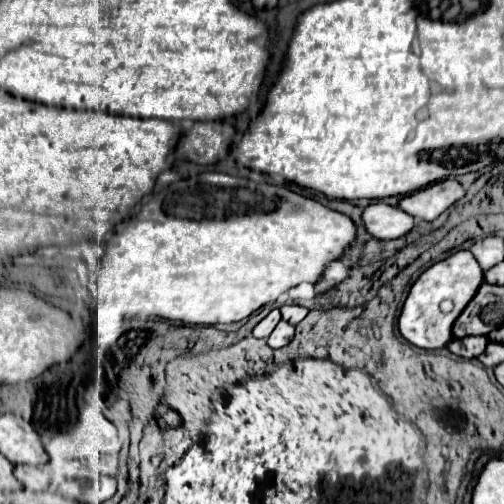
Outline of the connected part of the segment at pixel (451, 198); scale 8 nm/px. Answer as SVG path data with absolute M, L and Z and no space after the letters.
M438 180L432 186L420 188L412 194L406 194L398 208L402 208L406 214L412 214L416 220L434 220L444 210L448 210L456 200L464 196L464 188L456 180Z

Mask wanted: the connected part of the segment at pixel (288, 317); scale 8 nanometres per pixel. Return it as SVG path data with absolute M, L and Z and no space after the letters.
M282 306L280 312L282 312L282 320L286 320L288 324L294 326L308 314L308 308L304 308L304 306Z

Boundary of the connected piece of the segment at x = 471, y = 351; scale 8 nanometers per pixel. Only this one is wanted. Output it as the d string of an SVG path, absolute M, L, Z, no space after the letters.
M466 336L466 338L454 338L454 342L450 342L446 348L460 356L460 358L476 358L478 354L484 352L488 344L488 338L486 336Z

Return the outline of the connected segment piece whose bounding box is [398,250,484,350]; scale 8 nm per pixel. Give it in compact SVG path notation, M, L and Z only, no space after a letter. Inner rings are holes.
M456 250L448 258L432 264L426 268L416 282L412 282L408 296L404 300L402 312L398 316L398 330L400 334L414 346L436 350L444 348L452 340L452 324L458 318L458 314L464 310L464 306L470 302L470 298L476 294L478 286L484 282L484 270L478 266L478 262L472 258L468 250ZM452 300L454 308L452 312L442 312L440 302Z

